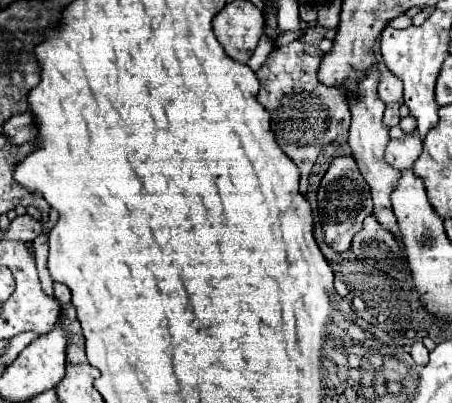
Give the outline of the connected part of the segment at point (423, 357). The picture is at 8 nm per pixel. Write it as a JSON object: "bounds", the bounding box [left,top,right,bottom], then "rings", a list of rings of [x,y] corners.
{"bounds":[411,341,429,365],"rings":[[[415,341],[411,345],[411,357],[413,357],[413,361],[417,365],[427,365],[429,363],[429,351],[427,351],[427,347],[421,341]]]}

